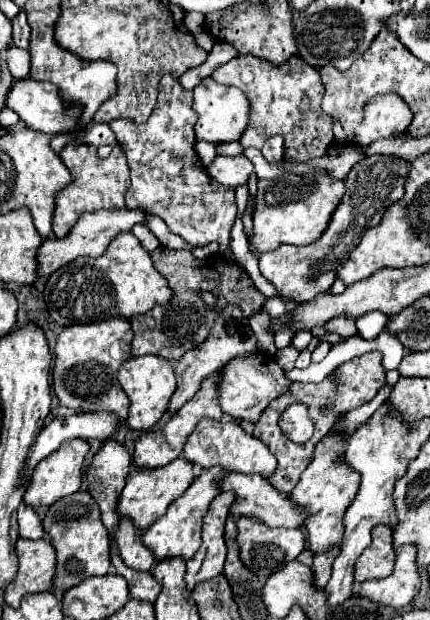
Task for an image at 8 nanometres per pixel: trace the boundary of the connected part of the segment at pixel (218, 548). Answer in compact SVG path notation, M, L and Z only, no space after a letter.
M222 492L212 500L210 510L204 516L204 526L202 526L204 544L200 544L198 552L194 554L194 560L188 560L186 584L190 590L194 590L198 582L222 574L224 560L226 560L224 526L230 514L230 504L234 504L234 494Z

